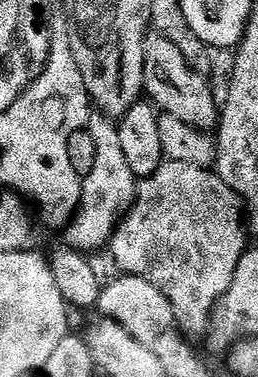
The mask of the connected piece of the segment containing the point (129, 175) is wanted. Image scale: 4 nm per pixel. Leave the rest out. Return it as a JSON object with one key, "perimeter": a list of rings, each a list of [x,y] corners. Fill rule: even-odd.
{"perimeter":[[[94,112],[89,118],[87,132],[91,139],[95,139],[95,164],[81,182],[81,206],[63,233],[69,240],[66,241],[68,248],[86,255],[92,254],[92,249],[101,249],[104,245],[106,248],[112,242],[117,225],[137,198],[139,179],[123,155],[117,127],[118,122],[114,118],[105,117],[99,112]]]}

